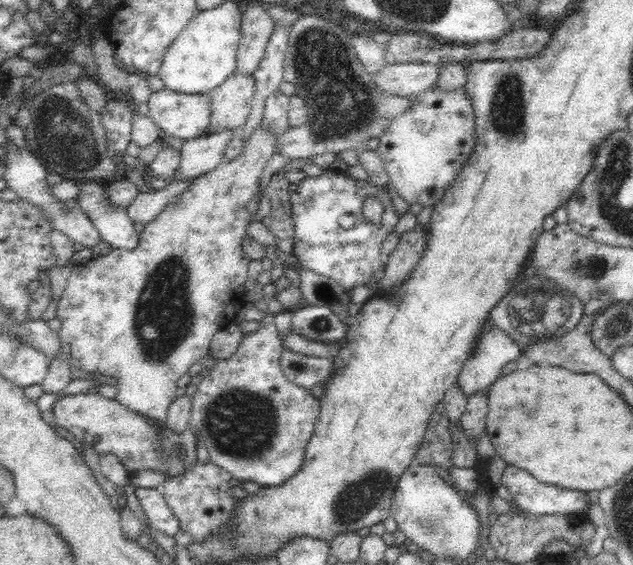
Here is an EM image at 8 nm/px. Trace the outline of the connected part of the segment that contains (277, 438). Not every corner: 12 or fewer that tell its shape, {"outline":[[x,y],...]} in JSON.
{"outline":[[275,323],[215,359],[188,425],[210,462],[276,486],[320,401],[283,374]]}

